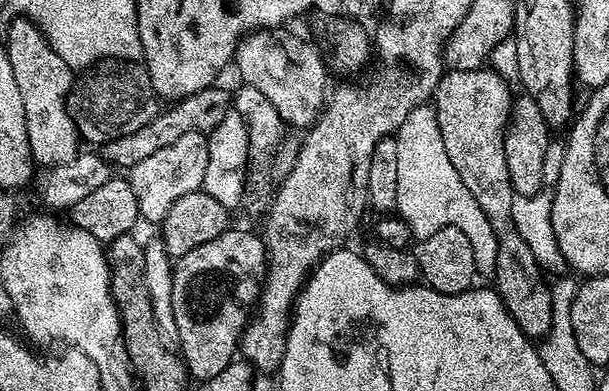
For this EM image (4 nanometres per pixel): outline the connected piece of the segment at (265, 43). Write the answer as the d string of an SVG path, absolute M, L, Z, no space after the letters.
M264 29L246 35L235 50L233 67L239 70L239 79L244 84L251 84L264 93L288 128L307 129L319 118L328 98L329 67L318 46L310 47L287 30L291 29Z

